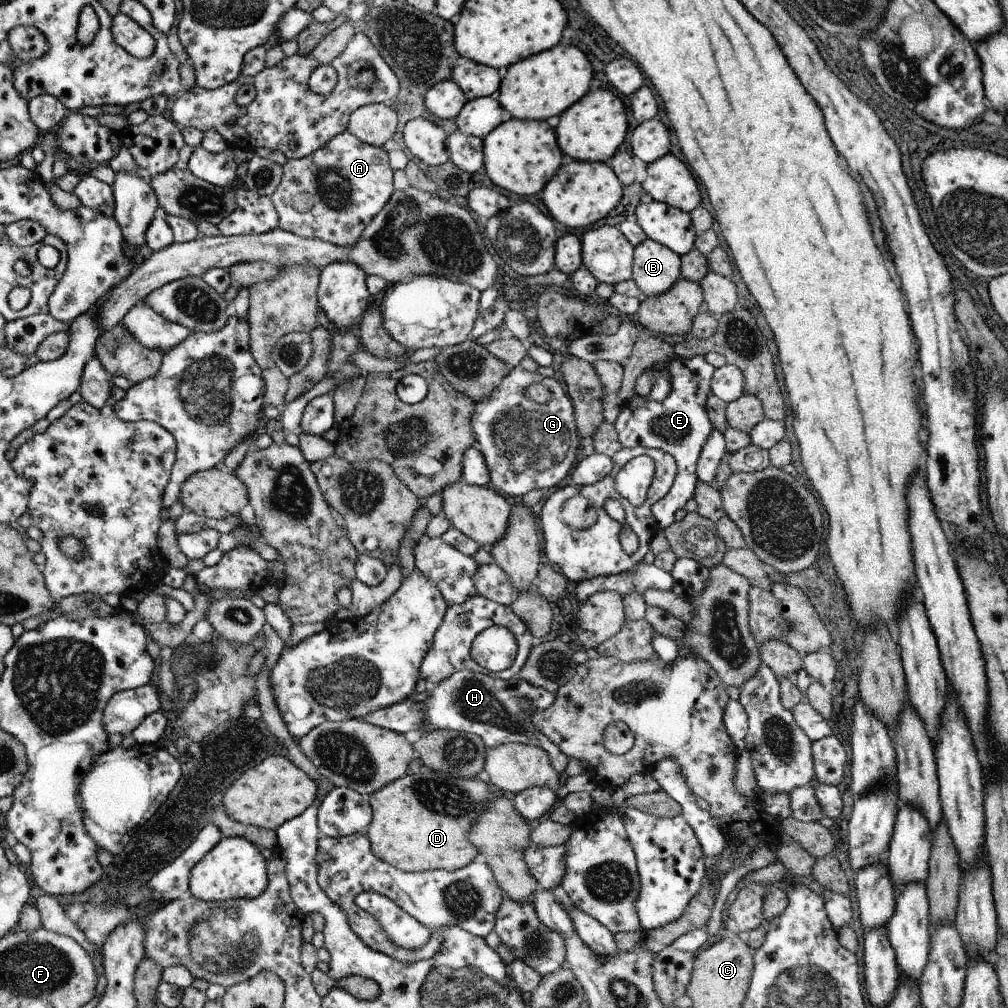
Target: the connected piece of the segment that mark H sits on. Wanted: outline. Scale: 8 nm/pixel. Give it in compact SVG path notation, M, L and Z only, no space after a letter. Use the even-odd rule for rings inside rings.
M467 667L460 671L455 671L436 685L430 685L429 689L432 692L430 692L427 700L424 701L423 726L419 730L416 730L416 736L432 733L439 729L453 729L480 736L480 739L484 742L488 750L496 749L509 743L536 746L548 754L557 774L564 777L570 758L564 752L561 752L560 748L554 742L551 742L535 728L535 725L529 720L529 705L525 705L525 710L522 711L517 703L517 699L524 696L530 698L537 709L548 709L554 703L554 693L550 693L544 688L530 685L528 682L522 680L522 678L519 678L518 675L510 679L497 679L496 677L492 677L488 672L474 673Z

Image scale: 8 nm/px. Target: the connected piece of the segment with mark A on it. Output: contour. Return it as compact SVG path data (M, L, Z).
M344 131L308 157L288 159L282 184L270 197L278 212L278 228L302 238L320 239L338 246L354 246L395 191L389 156Z

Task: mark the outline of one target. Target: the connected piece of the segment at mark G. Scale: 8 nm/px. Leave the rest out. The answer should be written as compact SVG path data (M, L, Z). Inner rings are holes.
M521 366L510 368L509 374L501 381L501 384L488 396L480 401L476 402L473 414L471 415L471 430L475 438L476 447L480 450L481 454L484 456L484 461L489 473L489 487L494 491L497 491L500 495L504 497L512 497L520 500L523 495L535 489L549 489L555 485L559 485L562 479L564 479L570 469L573 467L576 454L578 454L578 447L581 445L581 438L577 432L577 425L575 422L573 403L570 400L569 394L564 391L561 386L561 380L558 376L554 378L545 378L538 372L532 373ZM533 383L543 383L546 388L552 392L552 399L547 404L537 404L526 396L523 396L525 389Z

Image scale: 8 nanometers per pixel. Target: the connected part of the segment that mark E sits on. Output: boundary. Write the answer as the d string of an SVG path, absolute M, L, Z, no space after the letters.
M702 355L689 358L676 356L668 364L669 374L672 376L671 394L668 394L663 402L643 399L635 394L628 400L628 404L620 412L614 425L622 447L661 449L670 454L676 462L677 474L673 486L651 509L653 518L656 518L662 530L675 522L675 515L694 497L699 482L697 465L701 451L710 434L715 430L706 412L706 400L712 394L710 382L715 369L706 363Z

